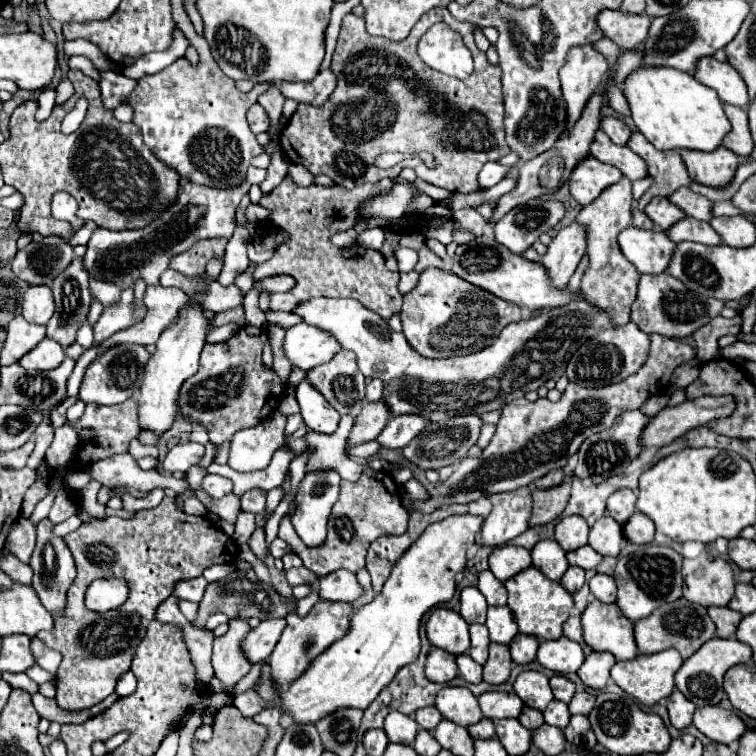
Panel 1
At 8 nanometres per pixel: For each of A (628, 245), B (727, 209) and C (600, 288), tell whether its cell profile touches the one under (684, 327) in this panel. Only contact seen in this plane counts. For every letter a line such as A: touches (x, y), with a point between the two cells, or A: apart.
A: touches (653, 274)
B: apart
C: touches (635, 298)

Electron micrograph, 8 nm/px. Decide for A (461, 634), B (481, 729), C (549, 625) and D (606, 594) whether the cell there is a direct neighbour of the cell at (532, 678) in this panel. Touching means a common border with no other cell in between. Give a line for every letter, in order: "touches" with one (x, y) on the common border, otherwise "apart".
A: apart
B: apart
C: apart
D: apart

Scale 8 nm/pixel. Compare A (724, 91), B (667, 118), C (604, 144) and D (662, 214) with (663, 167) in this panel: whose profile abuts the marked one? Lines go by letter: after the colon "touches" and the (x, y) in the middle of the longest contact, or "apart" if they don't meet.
A: apart
B: touches (652, 143)
C: touches (639, 157)
D: touches (652, 197)

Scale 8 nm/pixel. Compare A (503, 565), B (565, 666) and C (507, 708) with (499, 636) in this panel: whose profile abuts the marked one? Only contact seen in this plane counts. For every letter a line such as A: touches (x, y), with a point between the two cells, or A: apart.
A: apart
B: apart
C: apart

